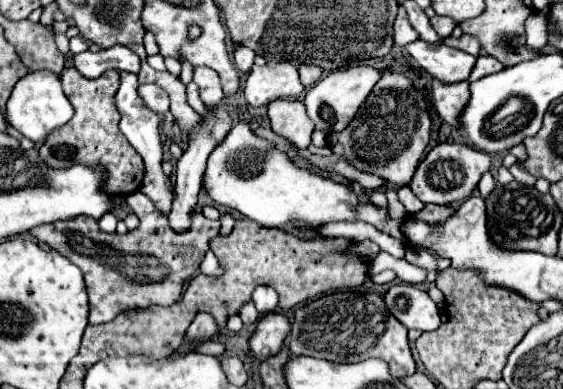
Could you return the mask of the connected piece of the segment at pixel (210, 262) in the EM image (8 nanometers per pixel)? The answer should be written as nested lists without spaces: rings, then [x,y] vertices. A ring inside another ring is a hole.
[[[207,251],[203,263],[201,263],[201,273],[209,275],[209,277],[221,277],[223,275],[223,267],[221,267],[219,259],[213,255],[213,251]]]

